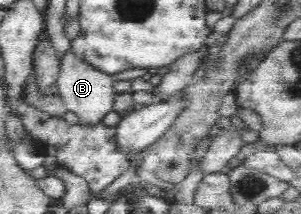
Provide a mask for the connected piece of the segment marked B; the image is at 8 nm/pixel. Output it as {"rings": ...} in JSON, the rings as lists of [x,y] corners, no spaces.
{"rings":[[[73,48],[60,59],[60,72],[56,83],[66,109],[75,113],[81,125],[97,125],[109,111],[113,111],[114,97],[117,93],[113,90],[112,77],[106,72],[99,71],[93,64],[87,63],[85,59],[75,54]]]}

